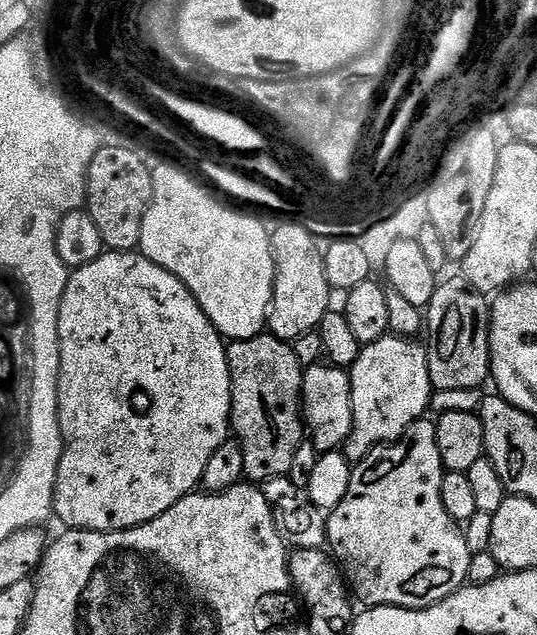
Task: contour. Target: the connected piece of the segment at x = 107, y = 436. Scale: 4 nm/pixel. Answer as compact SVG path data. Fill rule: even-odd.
M105 250L102 251L99 258L95 258L95 260L87 266L76 269L76 271L70 275L67 286L63 290L63 298L59 306L59 342L61 343L59 426L63 430L65 449L61 454L61 461L59 462L59 468L57 470L57 485L55 486L55 494L53 495L53 510L56 519L61 519L62 522L65 523L64 527L69 530L80 530L82 532L122 532L128 528L138 528L141 524L146 524L155 518L159 518L159 514L171 510L171 506L175 506L175 502L179 502L185 496L190 495L190 493L200 485L203 466L207 466L211 454L215 454L215 450L219 450L219 446L223 446L223 442L230 439L233 399L231 398L231 374L229 373L229 363L227 362L227 354L225 353L227 347L226 341L223 339L221 333L218 332L217 327L209 321L207 314L199 306L199 302L196 298L191 294L191 290L187 290L187 286L184 282L179 278L175 278L175 274L163 270L163 266L151 262L146 256L142 256L140 251L114 252L112 250Z

